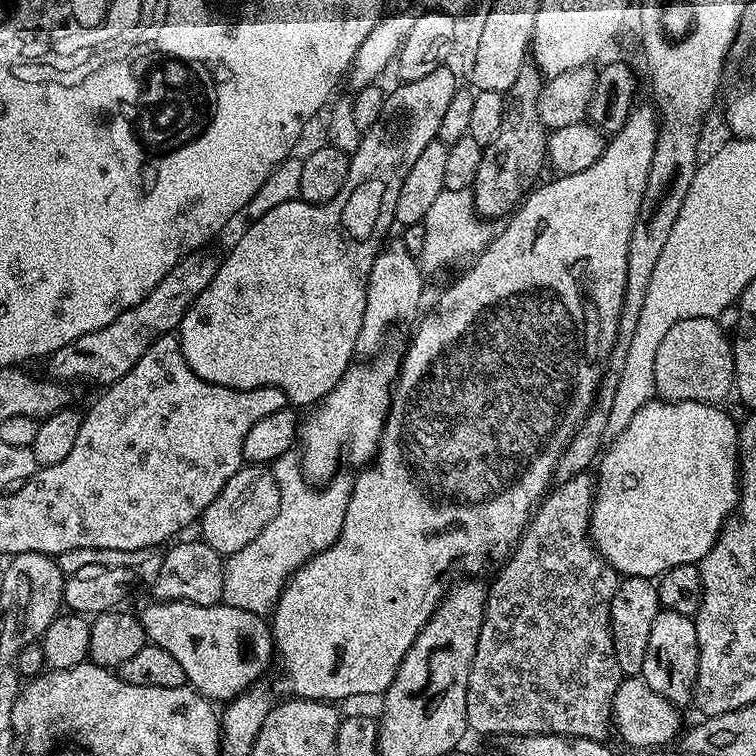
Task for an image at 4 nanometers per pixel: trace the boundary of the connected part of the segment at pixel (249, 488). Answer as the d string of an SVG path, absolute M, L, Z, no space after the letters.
M241 466L234 474L234 478L230 478L230 482L222 486L218 498L210 502L210 506L198 521L198 529L200 528L201 532L199 535L204 543L209 544L224 558L242 550L242 546L254 542L254 538L258 538L258 534L266 530L266 522L270 522L270 518L278 514L280 495L278 494L278 482L274 482L271 467L248 467Z

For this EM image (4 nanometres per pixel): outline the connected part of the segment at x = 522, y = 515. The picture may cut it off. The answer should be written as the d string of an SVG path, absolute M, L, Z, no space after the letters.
M633 107L626 123L605 143L604 152L594 166L569 176L557 175L549 184L541 183L524 197L516 211L507 217L504 229L493 235L488 247L471 261L472 269L460 276L436 300L432 312L416 328L408 349L402 352L400 374L392 389L392 407L384 420L384 433L376 449L374 462L361 467L356 481L350 484L348 512L344 516L344 528L331 546L308 559L296 571L280 592L270 627L274 652L284 659L284 676L293 697L302 700L341 702L347 696L376 696L388 691L390 682L398 674L406 650L414 646L414 638L435 614L444 599L446 583L444 575L459 560L468 560L474 571L484 568L484 560L503 562L520 542L533 513L539 508L546 493L553 487L560 456L572 440L572 436L584 423L596 391L600 388L602 369L608 363L608 355L618 334L618 318L626 294L626 260L630 246L630 232L642 206L642 194L646 194L646 182L650 174L650 162L656 149L658 116L651 107Z

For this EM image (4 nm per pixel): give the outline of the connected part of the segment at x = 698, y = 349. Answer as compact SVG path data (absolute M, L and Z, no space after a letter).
M703 316L674 322L666 330L666 338L658 342L658 354L654 354L654 386L661 400L719 405L724 402L720 400L733 395L735 378L732 341L716 318Z

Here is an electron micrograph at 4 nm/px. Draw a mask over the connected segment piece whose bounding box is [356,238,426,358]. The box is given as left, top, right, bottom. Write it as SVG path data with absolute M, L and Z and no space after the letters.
M400 238L389 239L374 258L374 266L370 266L366 314L362 314L362 330L356 343L357 353L361 357L371 358L377 355L385 347L388 324L396 324L399 320L406 319L419 306L420 295L424 292L424 279L426 276L418 257L406 250Z

